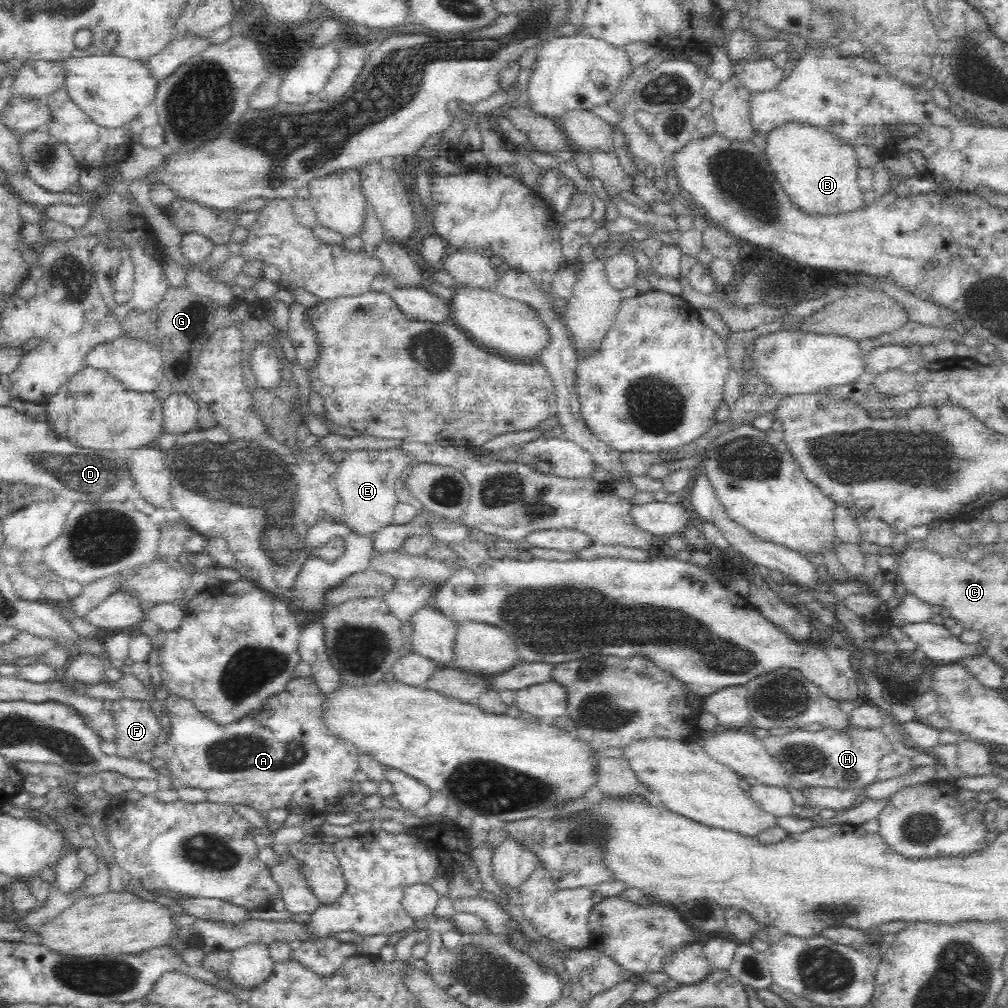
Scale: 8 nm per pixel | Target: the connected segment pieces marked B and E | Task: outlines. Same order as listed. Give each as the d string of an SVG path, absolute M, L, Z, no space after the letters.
M788 122L766 135L766 160L791 202L807 214L841 214L865 208L857 186L855 147L844 144L826 128Z
M398 449L351 450L337 456L335 483L343 502L343 522L350 530L358 534L375 535L378 530L391 523L394 506L398 504L396 490L400 484L399 476L408 464L412 464L411 459L402 455Z

